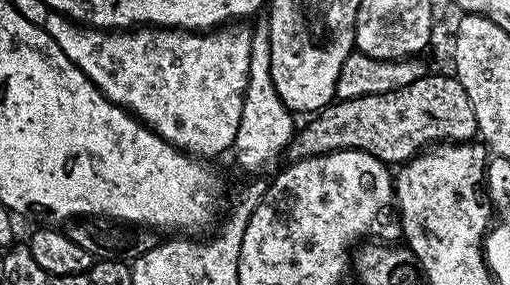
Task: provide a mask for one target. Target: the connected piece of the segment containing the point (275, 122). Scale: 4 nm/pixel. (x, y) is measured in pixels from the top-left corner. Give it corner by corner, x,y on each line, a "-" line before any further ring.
261,20
251,33
251,72
247,78
247,92
244,96
243,114
239,120
239,130
232,144
238,164
247,172
255,174
265,171
288,149
289,142
297,130
294,115
286,108
275,90
275,80
271,80
271,40
268,21

